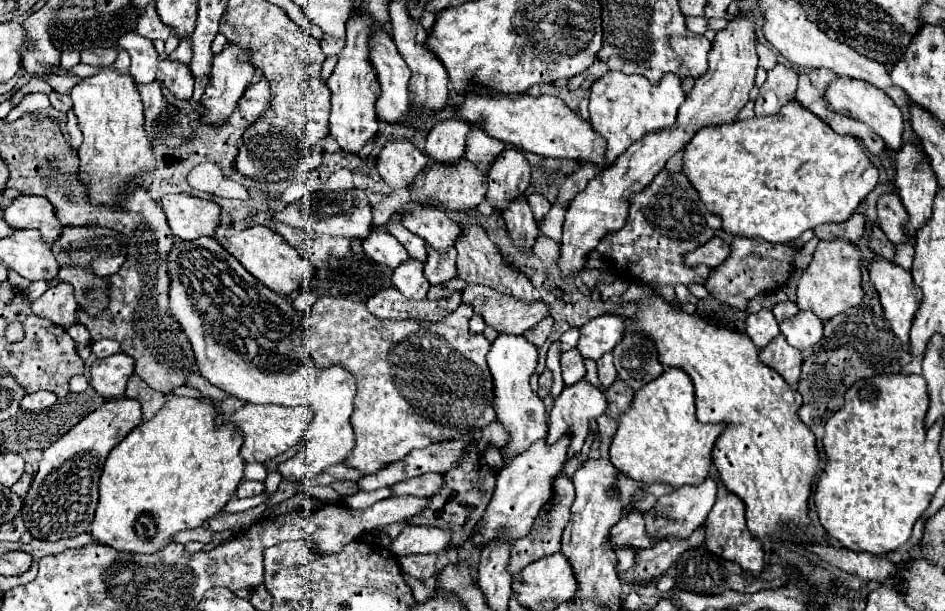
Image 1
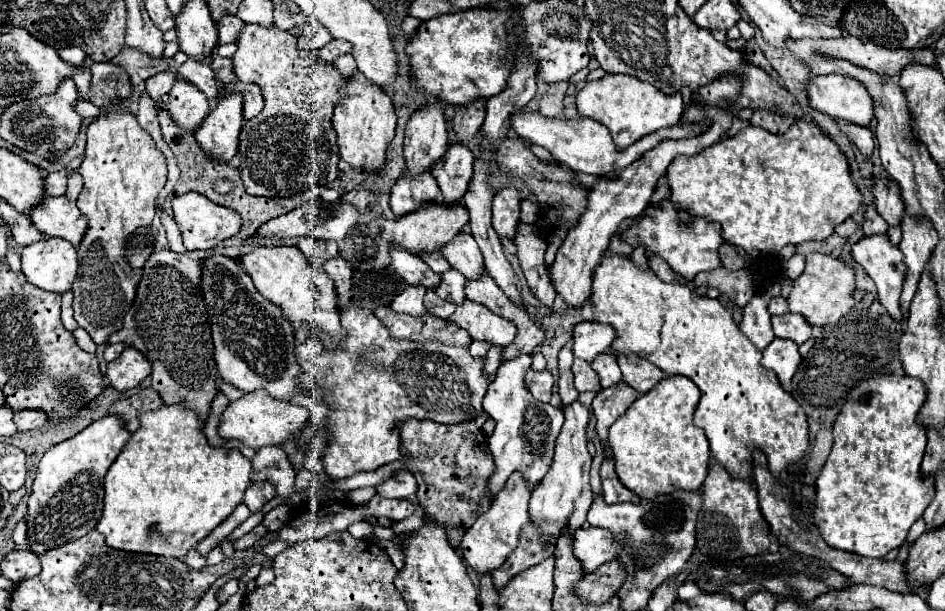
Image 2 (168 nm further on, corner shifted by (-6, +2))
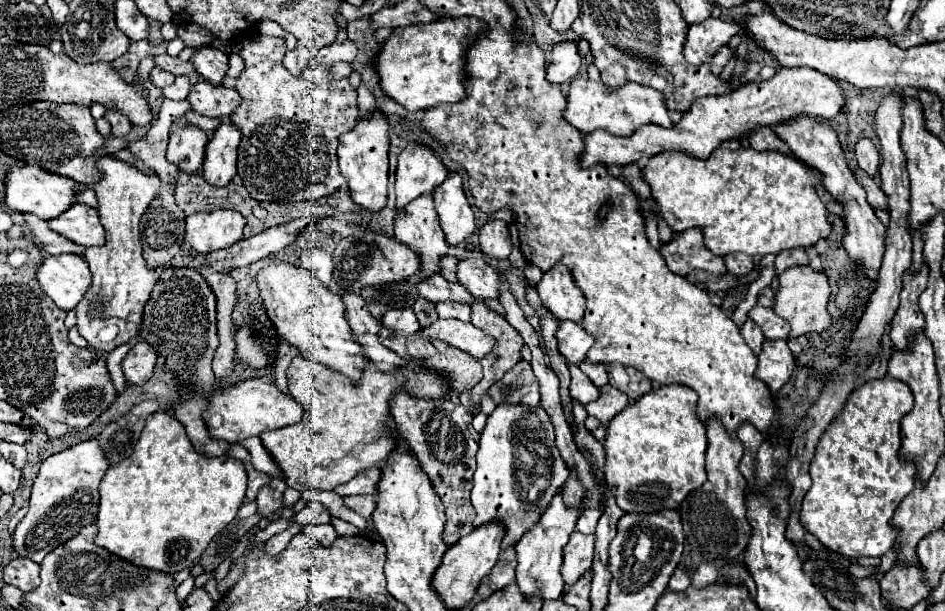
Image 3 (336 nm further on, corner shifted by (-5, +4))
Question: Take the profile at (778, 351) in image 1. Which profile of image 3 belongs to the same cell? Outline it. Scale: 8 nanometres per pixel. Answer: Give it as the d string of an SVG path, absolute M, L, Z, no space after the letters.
M765 340L757 358L759 366L755 370L755 378L765 382L775 394L791 378L795 368L795 358L787 348L787 340Z

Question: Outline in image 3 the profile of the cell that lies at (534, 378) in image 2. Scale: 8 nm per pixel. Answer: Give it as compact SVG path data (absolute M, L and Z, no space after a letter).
M517 362L499 382L489 388L489 396L499 404L539 406L539 382L529 362Z

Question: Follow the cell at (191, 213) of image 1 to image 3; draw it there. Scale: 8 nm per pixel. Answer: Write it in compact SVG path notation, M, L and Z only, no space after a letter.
M205 210L187 216L185 240L193 250L209 254L213 250L229 248L243 238L245 218L235 210Z

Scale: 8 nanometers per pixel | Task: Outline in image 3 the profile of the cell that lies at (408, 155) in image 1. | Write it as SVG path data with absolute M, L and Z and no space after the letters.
M425 194L421 198L413 200L411 204L407 204L405 212L397 212L397 216L395 216L395 240L399 240L401 244L409 246L419 256L419 262L421 262L419 276L421 278L439 274L439 260L445 254L449 254L449 246L447 246L445 234L443 234L443 230L439 226L431 194Z

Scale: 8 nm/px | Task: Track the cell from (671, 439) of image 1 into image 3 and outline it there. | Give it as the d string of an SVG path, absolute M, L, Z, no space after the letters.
M669 384L641 396L617 414L607 426L605 482L625 514L651 514L677 508L681 500L699 488L705 474L705 424L697 418L697 392Z

